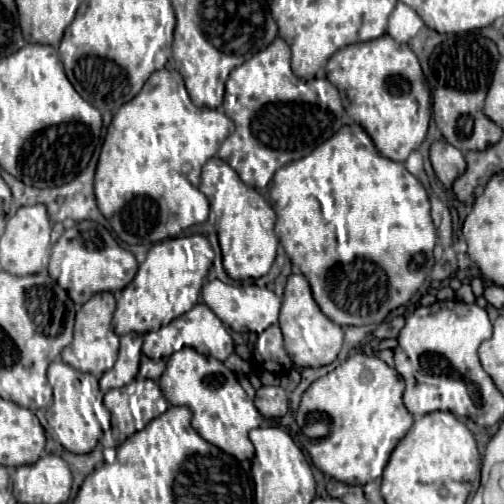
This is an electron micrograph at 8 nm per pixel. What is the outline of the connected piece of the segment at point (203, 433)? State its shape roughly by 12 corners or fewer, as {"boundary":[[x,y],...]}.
{"boundary":[[169,358],[159,386],[201,438],[237,460],[263,416],[221,360]]}

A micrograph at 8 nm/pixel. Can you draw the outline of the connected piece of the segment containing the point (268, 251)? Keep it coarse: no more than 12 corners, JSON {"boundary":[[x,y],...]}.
{"boundary":[[221,158],[199,190],[215,212],[225,272],[269,272],[275,212]]}

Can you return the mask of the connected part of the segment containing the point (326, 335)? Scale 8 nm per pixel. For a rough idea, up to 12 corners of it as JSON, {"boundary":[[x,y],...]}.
{"boundary":[[291,274],[279,314],[295,366],[331,364],[343,330]]}

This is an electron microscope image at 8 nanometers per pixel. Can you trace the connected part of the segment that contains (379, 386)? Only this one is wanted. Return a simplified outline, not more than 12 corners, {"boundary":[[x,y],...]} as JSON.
{"boundary":[[353,354],[295,414],[311,462],[381,476],[413,426],[403,378]]}

